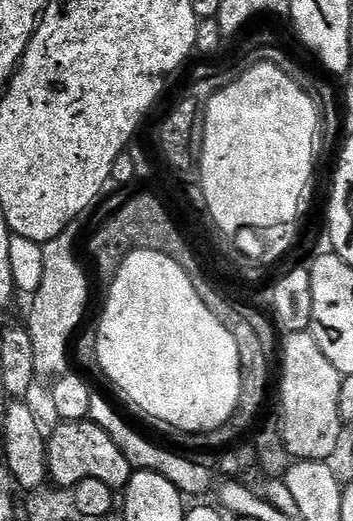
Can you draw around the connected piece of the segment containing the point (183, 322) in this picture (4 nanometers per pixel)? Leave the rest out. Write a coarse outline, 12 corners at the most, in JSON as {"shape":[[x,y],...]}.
{"shape":[[137,250],[95,349],[176,433],[235,413],[233,334],[173,258]]}

